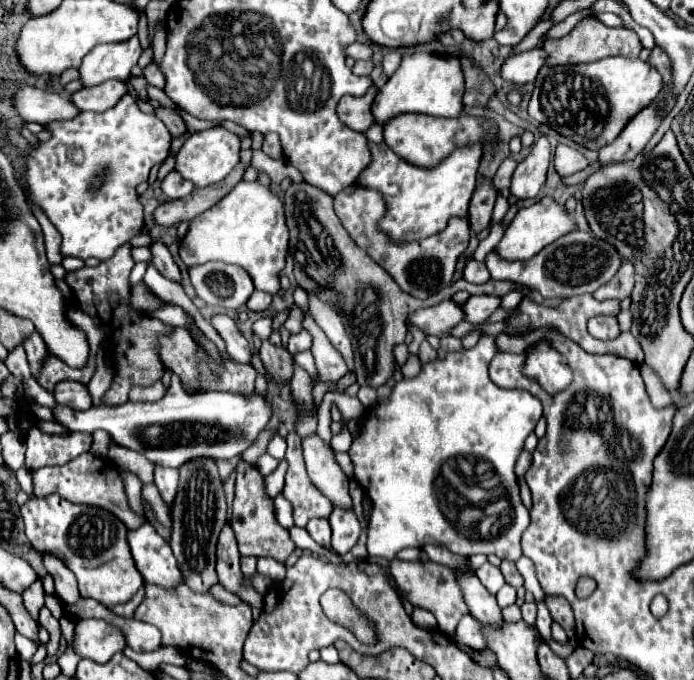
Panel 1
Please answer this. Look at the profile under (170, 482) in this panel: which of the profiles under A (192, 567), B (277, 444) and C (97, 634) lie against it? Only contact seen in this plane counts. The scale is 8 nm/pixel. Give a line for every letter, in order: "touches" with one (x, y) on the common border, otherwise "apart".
A: touches (176, 488)
B: apart
C: apart

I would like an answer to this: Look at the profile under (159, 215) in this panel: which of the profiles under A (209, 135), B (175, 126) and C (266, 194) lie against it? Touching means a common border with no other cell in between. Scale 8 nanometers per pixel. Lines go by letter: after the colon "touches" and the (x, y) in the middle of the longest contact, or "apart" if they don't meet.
A: touches (220, 180)
B: apart
C: touches (216, 202)

